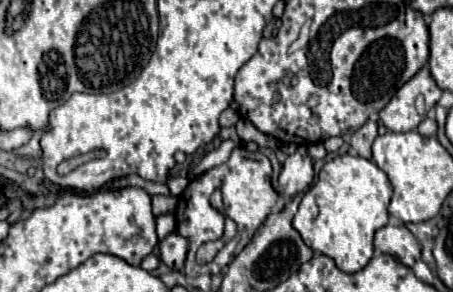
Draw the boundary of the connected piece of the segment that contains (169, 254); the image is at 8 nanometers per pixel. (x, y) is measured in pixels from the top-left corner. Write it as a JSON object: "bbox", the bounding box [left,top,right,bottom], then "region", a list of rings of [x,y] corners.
{"bbox":[160,232,186,270],"region":[[[170,232],[166,238],[160,240],[160,260],[170,266],[172,270],[182,270],[182,264],[186,260],[186,238]]]}

